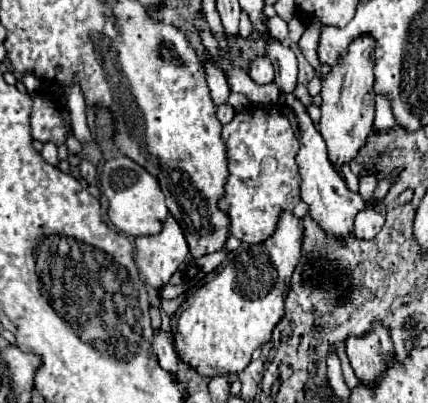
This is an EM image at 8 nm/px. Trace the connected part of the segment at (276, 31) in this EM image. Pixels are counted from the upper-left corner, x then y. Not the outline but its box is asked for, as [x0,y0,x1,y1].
[267,16,289,42]

